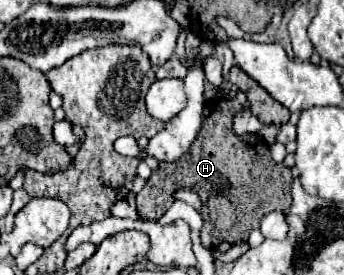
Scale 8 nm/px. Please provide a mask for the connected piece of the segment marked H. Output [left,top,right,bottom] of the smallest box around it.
[136,98,292,250]

